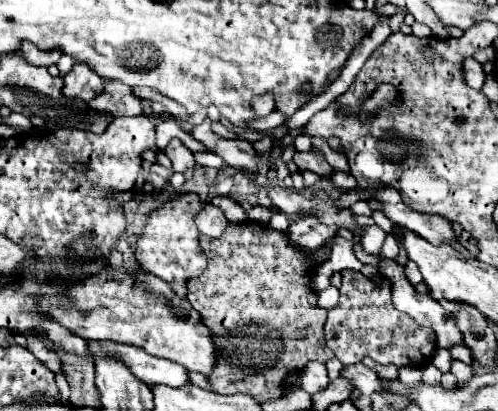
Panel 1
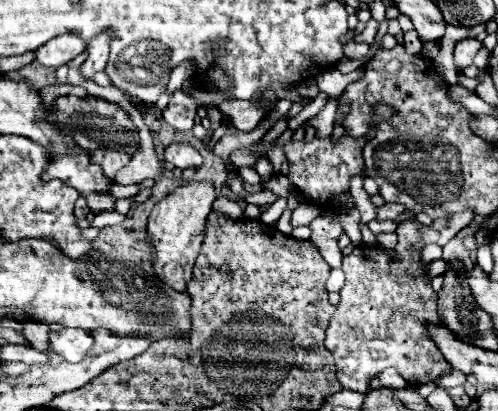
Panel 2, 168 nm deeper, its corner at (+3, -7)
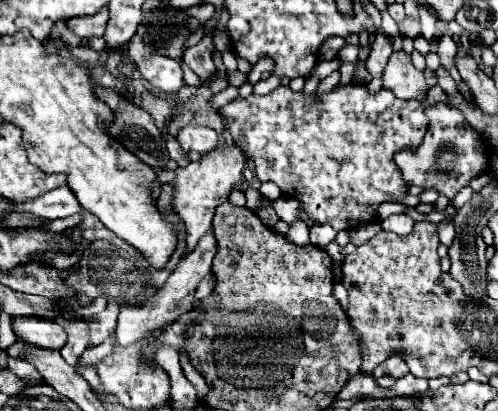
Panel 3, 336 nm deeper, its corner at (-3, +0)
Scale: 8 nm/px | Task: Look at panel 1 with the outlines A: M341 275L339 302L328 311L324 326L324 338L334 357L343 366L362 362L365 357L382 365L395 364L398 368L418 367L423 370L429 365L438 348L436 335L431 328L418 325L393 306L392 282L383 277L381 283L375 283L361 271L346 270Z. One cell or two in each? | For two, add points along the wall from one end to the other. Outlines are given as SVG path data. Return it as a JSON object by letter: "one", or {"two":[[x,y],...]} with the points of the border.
{"A":"one"}

